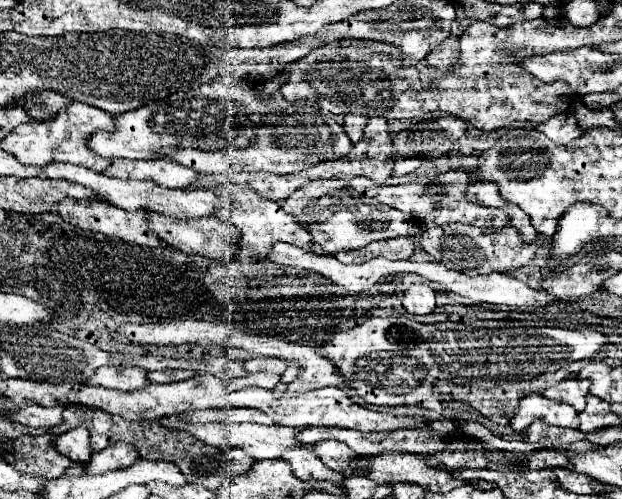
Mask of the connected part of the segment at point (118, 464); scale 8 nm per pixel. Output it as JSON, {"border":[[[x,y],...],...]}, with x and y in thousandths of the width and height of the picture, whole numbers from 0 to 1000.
{"border":[[[183,888],[148,912],[138,936],[138,948],[158,952],[183,940],[199,940],[199,936],[209,936],[219,920],[222,920],[222,908],[206,888]]]}

